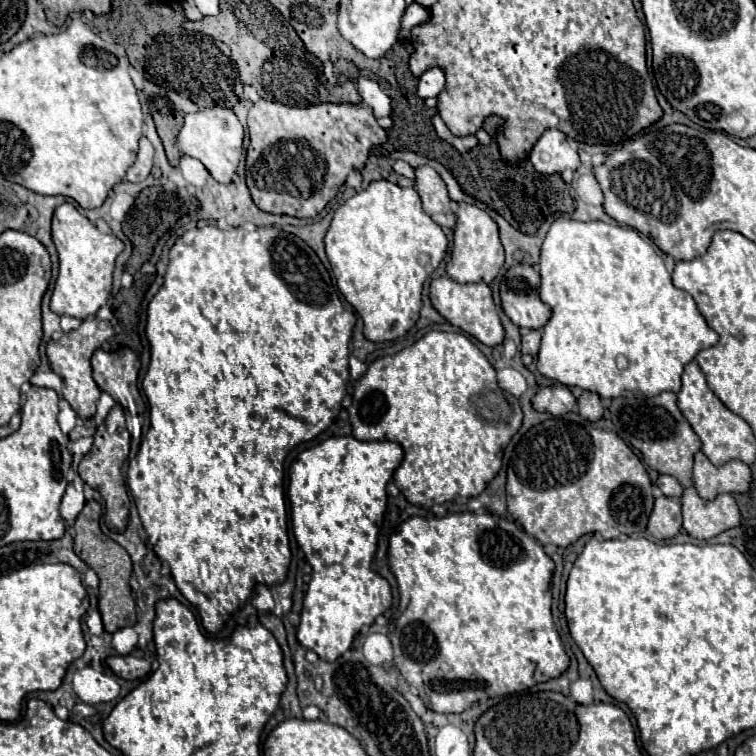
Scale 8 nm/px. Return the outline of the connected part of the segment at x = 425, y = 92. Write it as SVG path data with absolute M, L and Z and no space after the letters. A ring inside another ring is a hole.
M429 68L421 78L419 78L419 88L417 94L421 98L435 98L439 92L445 88L445 72L441 68Z

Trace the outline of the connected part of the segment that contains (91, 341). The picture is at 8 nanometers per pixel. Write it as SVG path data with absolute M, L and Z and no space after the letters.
M85 318L77 330L71 330L63 334L59 340L51 340L47 344L47 358L51 364L51 370L63 380L63 398L71 404L71 408L77 412L79 418L91 418L95 412L97 396L101 394L99 386L95 384L91 376L91 354L113 336L113 328L105 320L97 318Z

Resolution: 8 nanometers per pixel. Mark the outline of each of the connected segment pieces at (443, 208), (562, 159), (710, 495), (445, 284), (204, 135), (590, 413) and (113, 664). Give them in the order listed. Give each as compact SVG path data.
M417 166L415 168L415 190L421 196L423 210L441 226L441 228L453 228L455 214L451 210L451 200L445 188L445 182L437 172L429 166Z
M557 128L543 132L543 136L531 148L529 160L541 174L555 174L567 168L577 170L581 164L577 150L571 148L567 136Z
M703 452L695 454L693 486L703 500L713 500L717 494L747 492L751 484L751 470L741 460L729 460L715 466Z
M441 276L431 280L429 286L429 298L433 308L453 326L465 330L467 334L471 334L473 338L477 338L479 342L483 342L485 346L497 346L503 342L505 338L505 330L503 324L499 320L491 290L485 282L477 282L477 284L459 284L455 280L451 280L449 276Z
M211 106L211 108L199 110L195 114L185 114L183 126L177 134L177 146L183 154L197 158L217 182L227 184L227 182L231 182L231 176L237 172L237 164L241 160L243 126L237 120L233 110L221 108L221 106Z
M583 392L579 398L577 398L577 406L579 406L579 414L589 420L589 422L597 422L601 420L603 416L603 406L601 406L601 400L597 394L593 392Z
M109 656L107 666L113 670L115 676L123 680L141 680L151 672L151 664L145 658L135 658L135 656Z

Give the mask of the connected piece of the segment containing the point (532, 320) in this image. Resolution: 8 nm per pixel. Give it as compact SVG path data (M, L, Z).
M509 268L499 284L501 308L519 328L539 330L547 324L551 308L539 298L539 274L535 268Z

